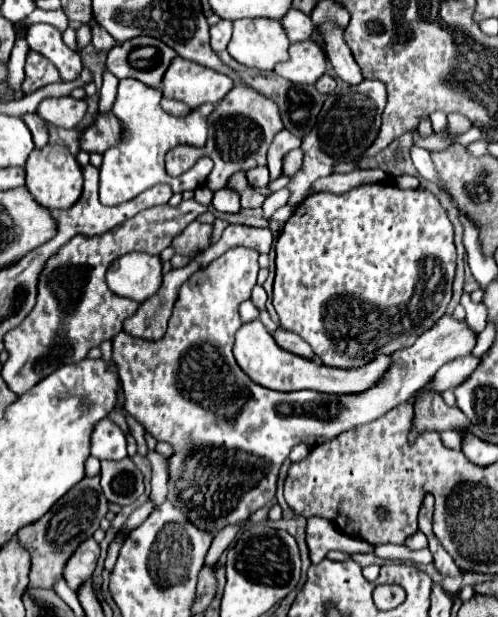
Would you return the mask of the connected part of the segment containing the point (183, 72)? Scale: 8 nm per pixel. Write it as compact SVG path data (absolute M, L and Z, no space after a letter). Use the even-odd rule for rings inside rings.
M176 56L172 60L172 64L168 66L164 78L162 78L162 96L164 98L172 98L172 100L180 100L180 102L188 104L194 110L194 108L198 108L202 104L216 104L216 102L220 102L232 86L234 86L234 80L230 76Z

